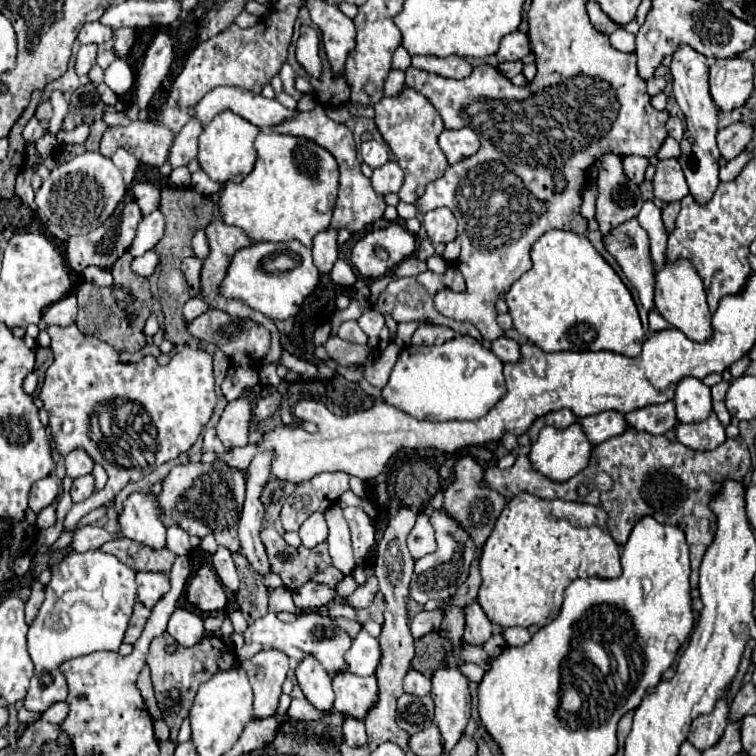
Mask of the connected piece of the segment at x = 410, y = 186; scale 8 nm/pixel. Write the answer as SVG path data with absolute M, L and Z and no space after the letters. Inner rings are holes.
M404 89L396 97L384 97L374 105L374 109L376 127L382 133L382 139L392 149L392 153L396 155L398 165L406 175L398 195L404 203L414 203L422 195L426 183L442 177L448 167L446 155L438 147L438 135L444 131L444 123L438 111L428 103L428 99L414 89Z

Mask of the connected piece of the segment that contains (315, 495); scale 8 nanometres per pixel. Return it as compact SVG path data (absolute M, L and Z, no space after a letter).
M322 473L314 479L300 483L296 491L284 501L280 521L286 531L298 531L298 527L314 513L328 509L346 489L350 475L346 473Z

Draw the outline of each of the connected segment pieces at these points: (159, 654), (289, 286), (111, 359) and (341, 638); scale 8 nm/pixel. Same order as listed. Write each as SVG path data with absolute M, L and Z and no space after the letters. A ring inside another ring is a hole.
M166 631L160 637L152 639L146 663L152 671L152 683L154 683L158 707L164 713L166 725L170 727L170 741L176 741L178 729L190 713L190 707L192 707L192 701L194 701L194 695L196 695L200 683L208 681L218 671L230 671L230 669L238 667L234 649L226 641L222 641L220 637L206 635L200 639L200 643L196 643L192 647L182 647ZM202 667L206 667L206 673L202 673Z
M252 243L238 249L230 259L220 293L226 299L242 299L248 307L270 319L284 321L300 311L300 305L314 291L318 279L320 273L312 263L312 251L302 243Z
M76 325L48 327L48 335L52 339L54 363L46 371L40 399L50 417L54 445L62 457L66 457L74 449L84 449L94 459L94 463L102 465L108 473L108 483L102 491L98 491L98 495L92 495L82 503L74 503L68 511L64 519L64 531L74 531L74 527L86 513L104 503L110 503L130 481L138 481L154 467L176 459L180 453L188 451L194 445L202 427L212 417L216 403L212 355L190 345L176 345L176 353L172 355L168 365L158 365L156 359L150 355L144 357L144 361L140 363L120 363L114 347L96 337L84 335L82 331L78 331ZM124 403L132 405L132 417L118 417L118 407Z
M266 613L264 617L258 617L256 621L252 621L246 627L244 647L238 651L238 659L246 661L248 657L254 657L258 651L278 647L280 651L286 651L286 655L296 661L302 661L302 659L306 659L306 655L312 655L318 659L318 663L326 671L334 671L334 669L342 669L346 665L344 653L350 649L350 643L352 643L352 639L346 635L346 631L342 631L336 625L334 619L328 619L328 617L322 617L316 613L302 613L296 621L284 623L274 613Z

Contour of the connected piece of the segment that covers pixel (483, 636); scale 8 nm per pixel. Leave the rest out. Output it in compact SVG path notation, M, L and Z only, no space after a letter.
M478 601L466 605L464 615L466 615L466 629L464 629L462 639L470 645L484 645L490 639L490 635L494 631L494 625L486 617L486 613L478 605Z

